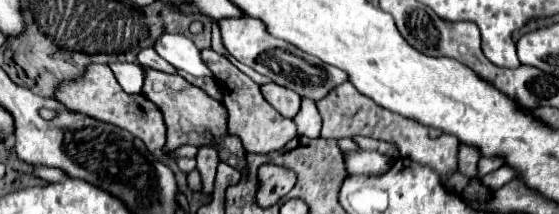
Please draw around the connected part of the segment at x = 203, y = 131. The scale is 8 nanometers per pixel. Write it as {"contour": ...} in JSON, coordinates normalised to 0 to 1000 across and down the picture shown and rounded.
{"contour":[[[258,318],[261,336],[261,374],[254,402],[254,439],[275,477],[290,542],[293,542],[293,579],[297,579],[297,673],[293,673],[293,710],[311,710],[315,692],[329,682],[329,673],[347,673],[347,682],[365,682],[365,673],[386,673],[390,710],[394,710],[394,748],[411,766],[415,785],[426,785],[429,804],[440,804],[440,738],[436,738],[436,692],[426,636],[408,626],[404,607],[404,570],[408,570],[408,523],[401,505],[397,477],[379,467],[369,430],[361,430],[358,411],[336,393],[326,355],[311,346],[297,346],[297,336],[283,336],[272,318]]]}

